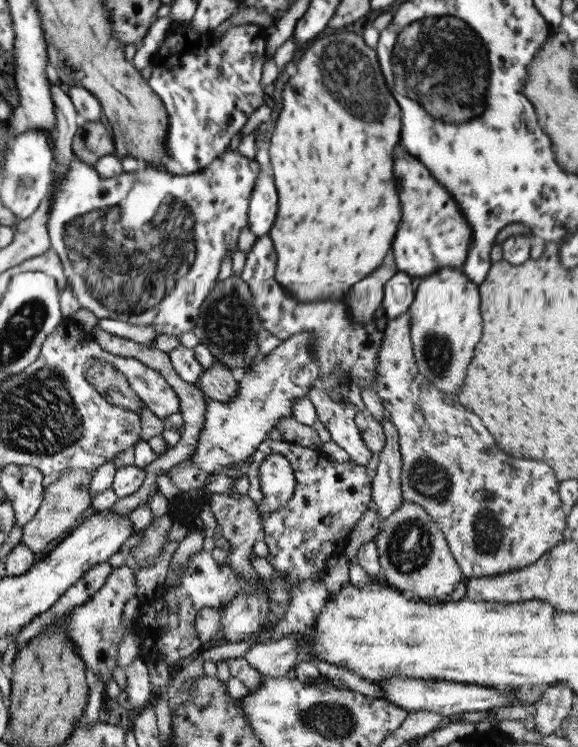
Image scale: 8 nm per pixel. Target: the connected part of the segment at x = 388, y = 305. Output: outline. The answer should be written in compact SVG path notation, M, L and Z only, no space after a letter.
M396 271L383 285L380 312L387 320L403 314L413 298L411 277L405 272Z

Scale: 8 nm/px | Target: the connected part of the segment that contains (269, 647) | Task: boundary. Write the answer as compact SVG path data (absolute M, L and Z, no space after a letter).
M293 633L277 640L252 644L243 653L243 659L261 675L269 677L289 675L297 660L299 640L300 636Z

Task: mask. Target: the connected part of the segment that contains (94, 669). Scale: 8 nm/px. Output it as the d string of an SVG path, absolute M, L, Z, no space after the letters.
M121 565L111 569L105 583L91 597L81 605L73 607L71 612L65 613L63 626L65 636L73 644L73 652L83 660L85 668L97 678L107 684L113 680L113 668L117 666L117 645L121 642L121 636L129 629L121 620L123 604L134 596L135 569Z

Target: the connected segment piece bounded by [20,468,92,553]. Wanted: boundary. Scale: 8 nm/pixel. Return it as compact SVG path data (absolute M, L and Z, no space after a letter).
M69 468L54 482L46 482L42 488L42 499L35 515L22 526L20 542L34 553L41 552L56 538L62 538L77 527L79 516L90 507L89 482L92 476L81 468Z

